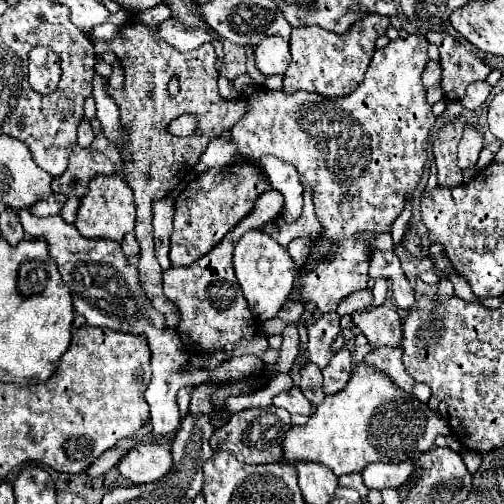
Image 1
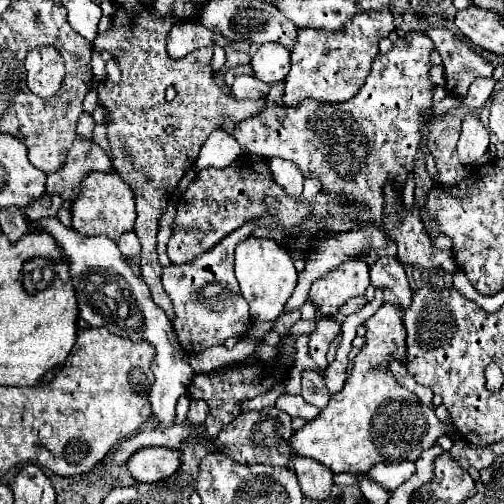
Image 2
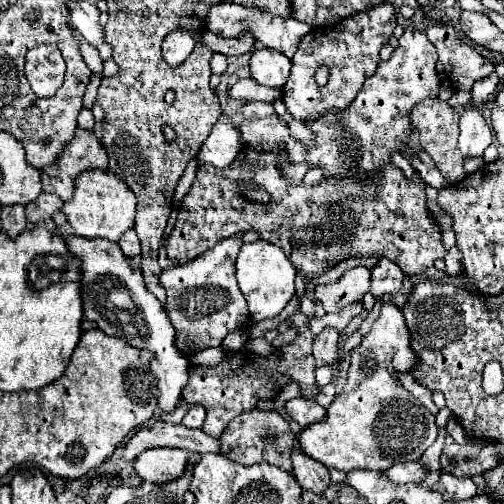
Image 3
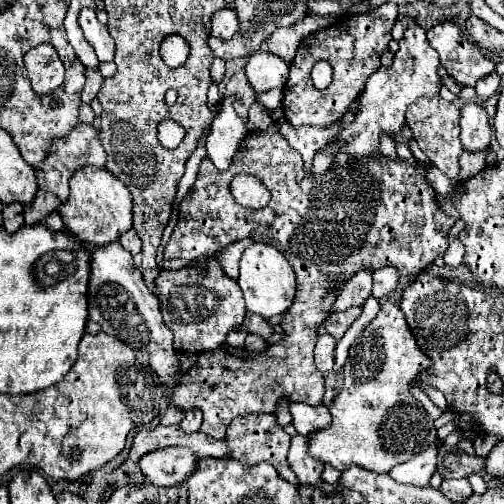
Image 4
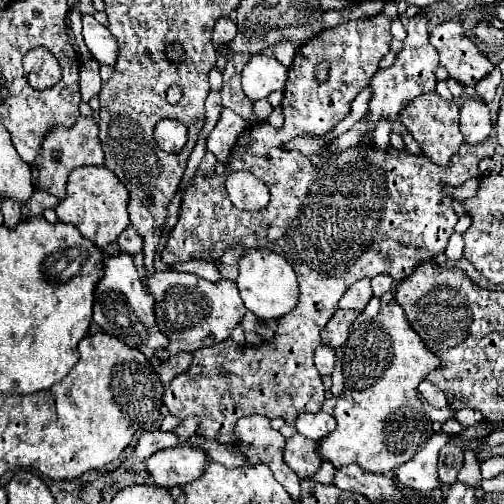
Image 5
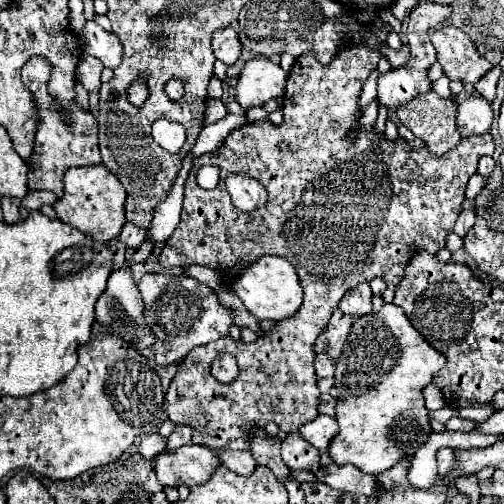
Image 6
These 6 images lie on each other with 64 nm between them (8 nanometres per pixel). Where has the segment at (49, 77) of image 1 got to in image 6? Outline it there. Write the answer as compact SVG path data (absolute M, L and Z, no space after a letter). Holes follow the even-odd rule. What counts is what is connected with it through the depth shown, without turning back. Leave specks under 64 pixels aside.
M32 58L22 68L22 82L32 92L36 108L38 108L38 130L36 130L36 142L34 152L26 160L28 164L28 190L50 190L58 198L62 196L62 176L72 166L88 166L88 164L100 164L100 150L98 150L98 122L96 118L74 104L56 104L46 88L50 76L50 64L48 60ZM62 112L72 114L72 124L66 122L66 116Z

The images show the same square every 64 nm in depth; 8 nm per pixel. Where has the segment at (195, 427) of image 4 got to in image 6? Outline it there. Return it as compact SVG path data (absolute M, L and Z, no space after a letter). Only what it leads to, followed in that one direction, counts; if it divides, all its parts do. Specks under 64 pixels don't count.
M178 426L168 438L166 438L166 450L164 452L174 452L176 448L184 446L184 444L190 444L190 438L192 438L192 428L188 426Z

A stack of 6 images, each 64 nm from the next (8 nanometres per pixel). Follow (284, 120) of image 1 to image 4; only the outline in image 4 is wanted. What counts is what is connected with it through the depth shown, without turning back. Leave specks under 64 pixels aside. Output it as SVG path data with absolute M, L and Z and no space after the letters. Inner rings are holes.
M410 24L406 28L406 36L400 40L400 50L396 52L394 62L390 66L382 66L368 78L356 120L344 126L344 130L338 134L340 140L346 140L346 146L336 152L334 162L346 164L352 160L362 160L372 154L378 154L380 136L382 134L394 136L402 130L408 106L420 96L436 96L440 92L442 80L436 74L438 66L440 66L438 52L428 44L426 30L418 24ZM254 102L254 106L250 108L248 126L250 126L250 132L256 132L256 130L264 130L264 128L272 126L272 118L270 118L270 114L264 110L264 106L262 106L260 102ZM358 272L352 280L348 280L336 298L336 304L332 306L336 310L346 310L350 306L362 306L368 296L372 294L372 274L370 272Z

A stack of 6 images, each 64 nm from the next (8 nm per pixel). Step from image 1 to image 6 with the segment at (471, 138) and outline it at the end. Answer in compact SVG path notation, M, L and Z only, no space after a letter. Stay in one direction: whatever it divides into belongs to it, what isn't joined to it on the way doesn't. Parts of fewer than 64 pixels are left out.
M470 94L466 96L456 110L456 130L460 136L472 136L472 134L486 134L492 126L492 104L478 96Z

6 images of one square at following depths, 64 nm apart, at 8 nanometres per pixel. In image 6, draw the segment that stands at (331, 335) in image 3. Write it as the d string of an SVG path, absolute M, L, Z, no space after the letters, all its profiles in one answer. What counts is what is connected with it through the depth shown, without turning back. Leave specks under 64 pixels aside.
M316 356L314 366L316 366L316 376L318 376L318 380L330 378L330 376L334 374L334 360L328 358L328 356Z

